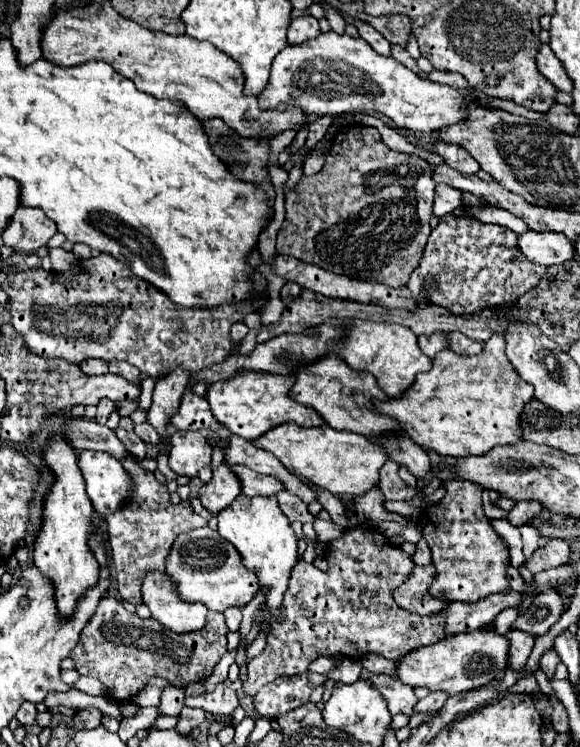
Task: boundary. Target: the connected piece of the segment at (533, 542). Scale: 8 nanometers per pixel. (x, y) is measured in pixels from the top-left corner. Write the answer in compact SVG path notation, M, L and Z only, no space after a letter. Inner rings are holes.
M531 524L519 526L519 532L521 532L521 538L523 538L523 552L525 552L525 556L531 556L533 550L539 546L541 532L539 532L539 528L535 528Z

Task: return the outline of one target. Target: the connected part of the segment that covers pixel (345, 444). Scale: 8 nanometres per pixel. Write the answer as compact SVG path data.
M283 422L281 426L275 426L273 430L261 434L261 438L257 438L257 442L253 444L277 456L285 468L307 478L315 486L329 490L335 496L365 494L377 484L379 468L387 460L385 450L381 450L381 446L373 444L365 436L349 430L333 430L329 424L317 428L303 428L293 422Z

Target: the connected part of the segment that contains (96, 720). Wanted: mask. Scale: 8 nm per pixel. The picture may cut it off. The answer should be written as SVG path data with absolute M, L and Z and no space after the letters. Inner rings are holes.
M83 708L77 712L77 716L73 716L73 728L75 730L89 730L89 728L97 728L101 724L101 712L95 708Z

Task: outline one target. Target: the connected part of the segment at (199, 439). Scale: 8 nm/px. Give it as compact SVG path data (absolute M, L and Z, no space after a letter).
M175 432L169 446L169 468L179 476L195 478L211 462L211 446L199 432Z

